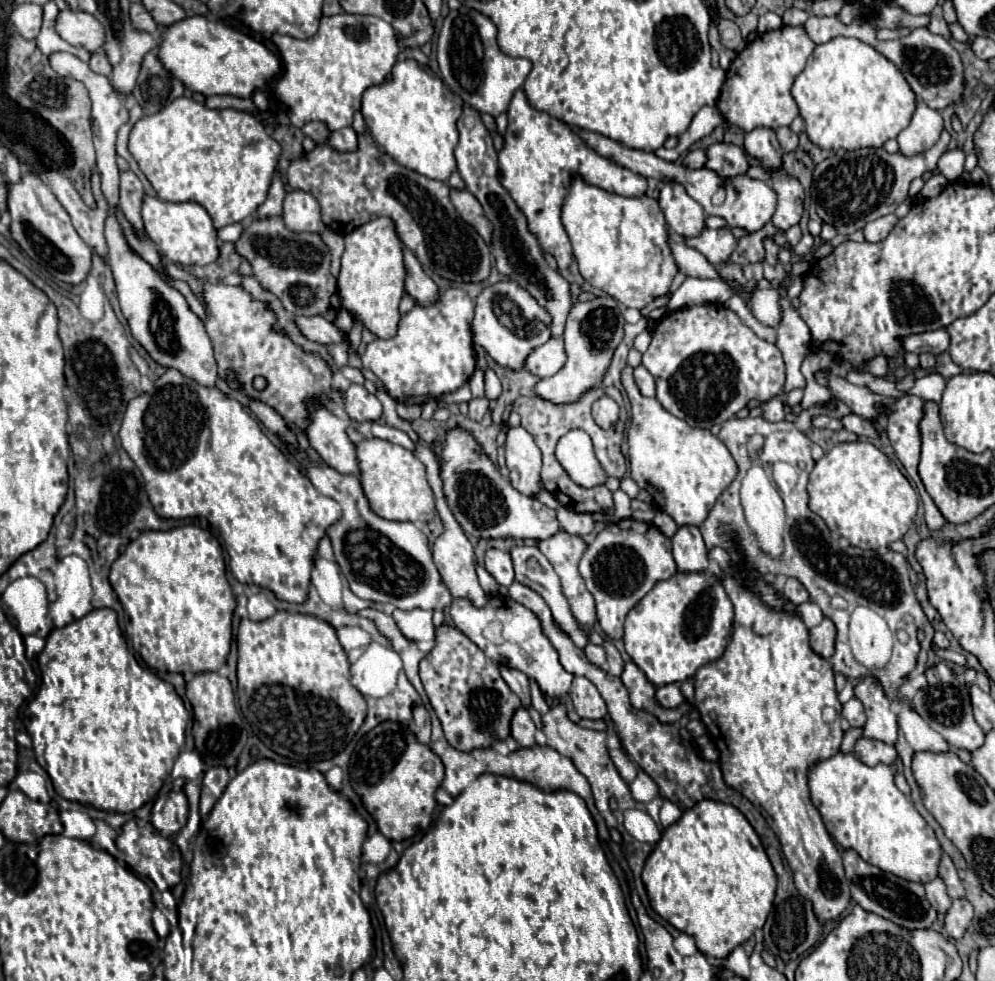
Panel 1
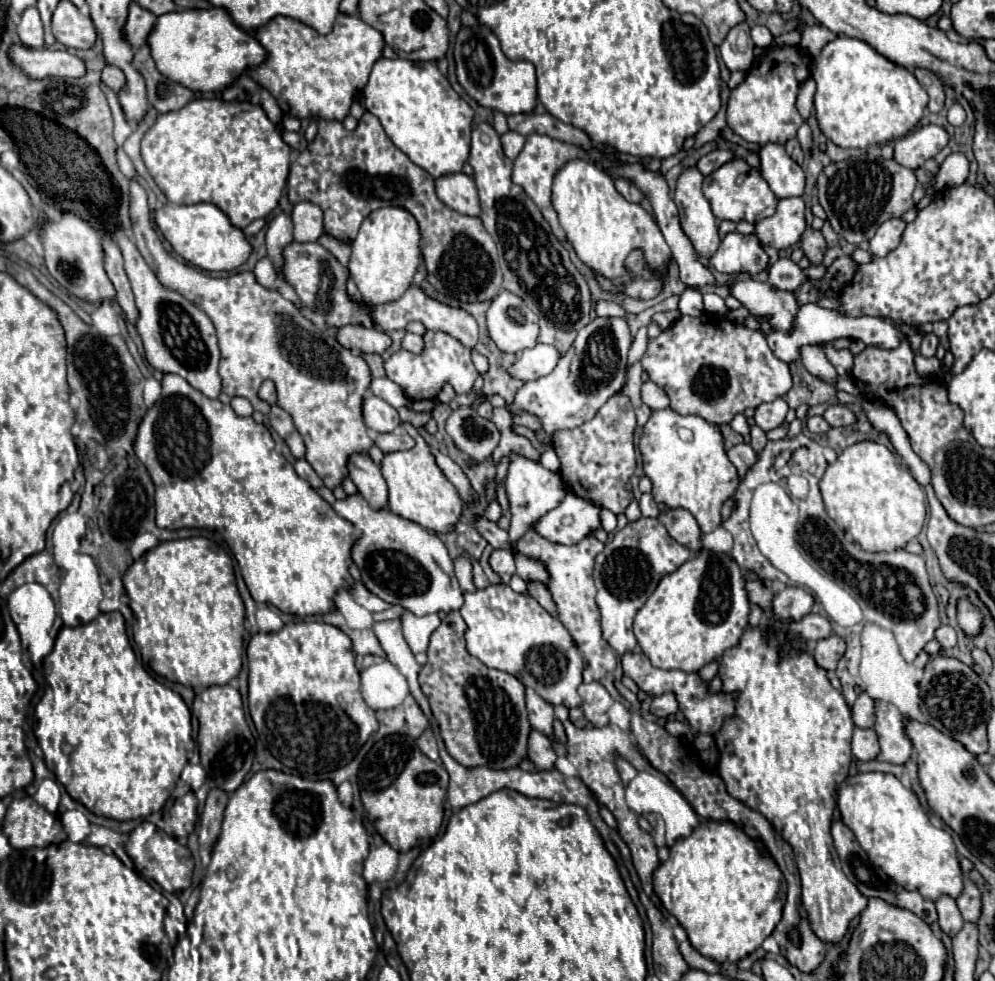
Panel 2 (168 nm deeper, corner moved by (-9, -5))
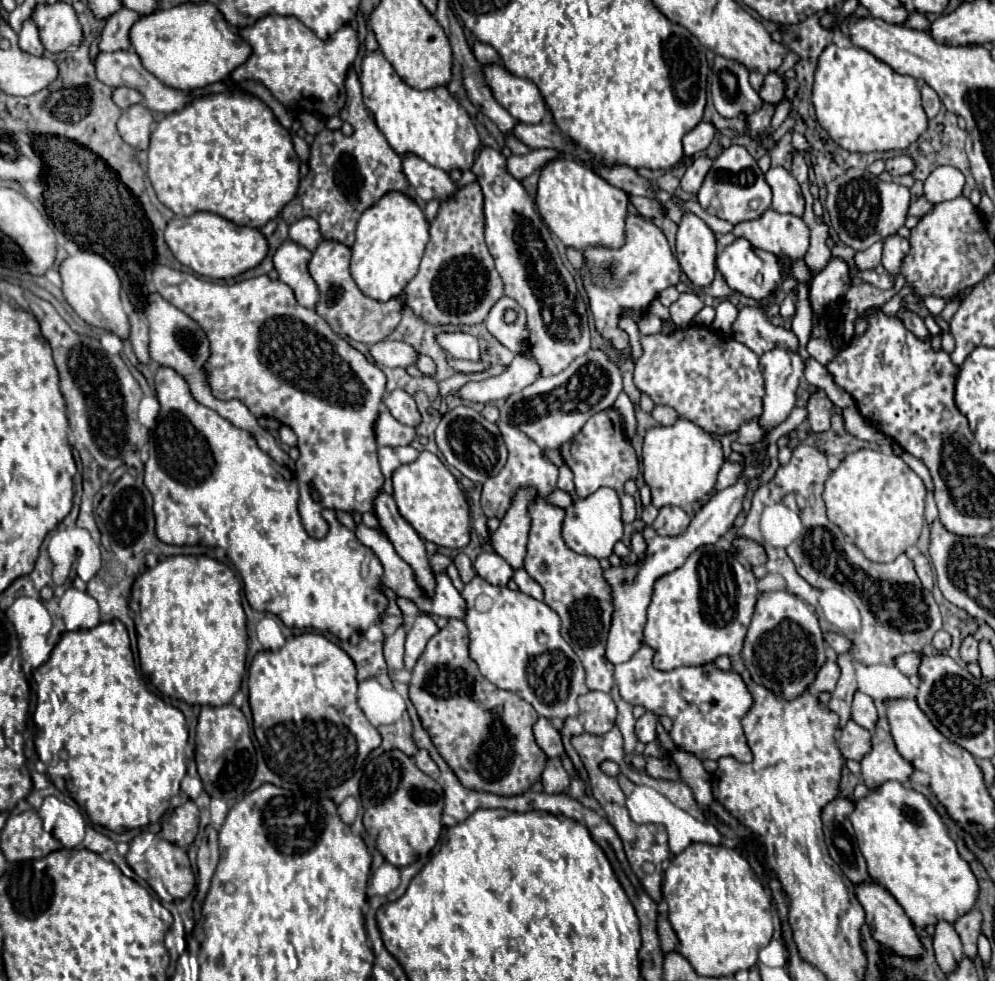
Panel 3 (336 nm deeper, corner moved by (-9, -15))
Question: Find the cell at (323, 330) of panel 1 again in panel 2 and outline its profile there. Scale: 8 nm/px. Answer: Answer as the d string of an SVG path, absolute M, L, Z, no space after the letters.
M342 326L336 332L336 340L352 352L382 354L390 346L390 338L386 332L378 328L364 328L364 326Z

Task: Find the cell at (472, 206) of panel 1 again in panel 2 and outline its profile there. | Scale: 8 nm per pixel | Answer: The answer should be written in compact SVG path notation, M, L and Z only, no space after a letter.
M462 172L442 176L436 180L436 194L452 210L466 216L480 216L480 200L474 178Z

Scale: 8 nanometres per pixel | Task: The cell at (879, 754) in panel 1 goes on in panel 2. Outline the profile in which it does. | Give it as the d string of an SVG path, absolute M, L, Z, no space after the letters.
M854 728L854 736L852 736L852 754L860 760L860 762L868 762L874 760L880 754L880 744L878 744L878 736L872 728L862 730L862 728Z

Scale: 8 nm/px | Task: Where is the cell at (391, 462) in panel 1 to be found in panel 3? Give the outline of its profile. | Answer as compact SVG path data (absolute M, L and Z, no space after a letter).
M420 452L418 460L400 466L394 472L392 484L400 514L424 540L446 548L464 548L470 542L470 508L466 494L438 456Z

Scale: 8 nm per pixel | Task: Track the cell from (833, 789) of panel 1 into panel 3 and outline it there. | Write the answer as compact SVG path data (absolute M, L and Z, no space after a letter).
M884 782L878 790L870 792L866 798L856 800L856 810L850 814L856 840L868 864L868 874L872 880L882 884L902 906L916 930L926 926L936 926L938 922L956 922L968 910L974 908L978 900L978 880L970 870L968 862L958 854L956 842L948 836L948 830L934 810L930 800L900 782Z

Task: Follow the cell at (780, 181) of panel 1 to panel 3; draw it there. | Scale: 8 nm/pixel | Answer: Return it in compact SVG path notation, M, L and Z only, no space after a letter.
M766 210L754 220L734 226L736 238L746 238L752 246L772 252L778 258L804 258L810 244L810 230L802 218Z

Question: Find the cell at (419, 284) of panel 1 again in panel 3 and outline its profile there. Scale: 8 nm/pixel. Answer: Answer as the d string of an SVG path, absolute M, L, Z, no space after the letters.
M464 332L440 334L440 336L438 336L438 344L440 344L452 358L472 360L472 362L478 362L478 360L480 360L478 340L476 340L476 336L472 336L472 334L464 334Z

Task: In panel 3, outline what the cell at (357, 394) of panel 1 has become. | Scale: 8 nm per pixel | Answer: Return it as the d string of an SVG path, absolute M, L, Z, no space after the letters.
M388 410L380 412L376 420L376 440L378 446L408 446L416 438L416 430L398 422Z

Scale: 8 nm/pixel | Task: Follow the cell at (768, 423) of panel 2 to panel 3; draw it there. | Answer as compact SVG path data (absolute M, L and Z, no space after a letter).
M750 420L748 424L744 424L744 428L738 430L738 442L740 444L756 444L762 438L762 428L758 424L758 420Z

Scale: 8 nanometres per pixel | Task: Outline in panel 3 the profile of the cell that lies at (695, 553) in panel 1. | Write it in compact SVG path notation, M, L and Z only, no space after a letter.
M664 506L664 508L660 508L656 520L652 522L652 528L660 536L664 536L664 534L676 536L676 534L684 532L684 528L688 528L688 524L690 524L690 516L682 508Z

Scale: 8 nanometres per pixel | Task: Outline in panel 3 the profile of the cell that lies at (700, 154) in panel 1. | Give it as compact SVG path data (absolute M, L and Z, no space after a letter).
M686 212L678 226L676 256L682 272L694 286L708 286L716 272L716 238L708 224Z

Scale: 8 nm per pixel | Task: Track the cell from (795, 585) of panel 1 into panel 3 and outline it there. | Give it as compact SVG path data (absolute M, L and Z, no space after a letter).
M790 592L760 594L744 638L742 660L748 676L756 684L770 688L784 700L802 696L826 662L826 642L822 638L816 614L802 598Z

